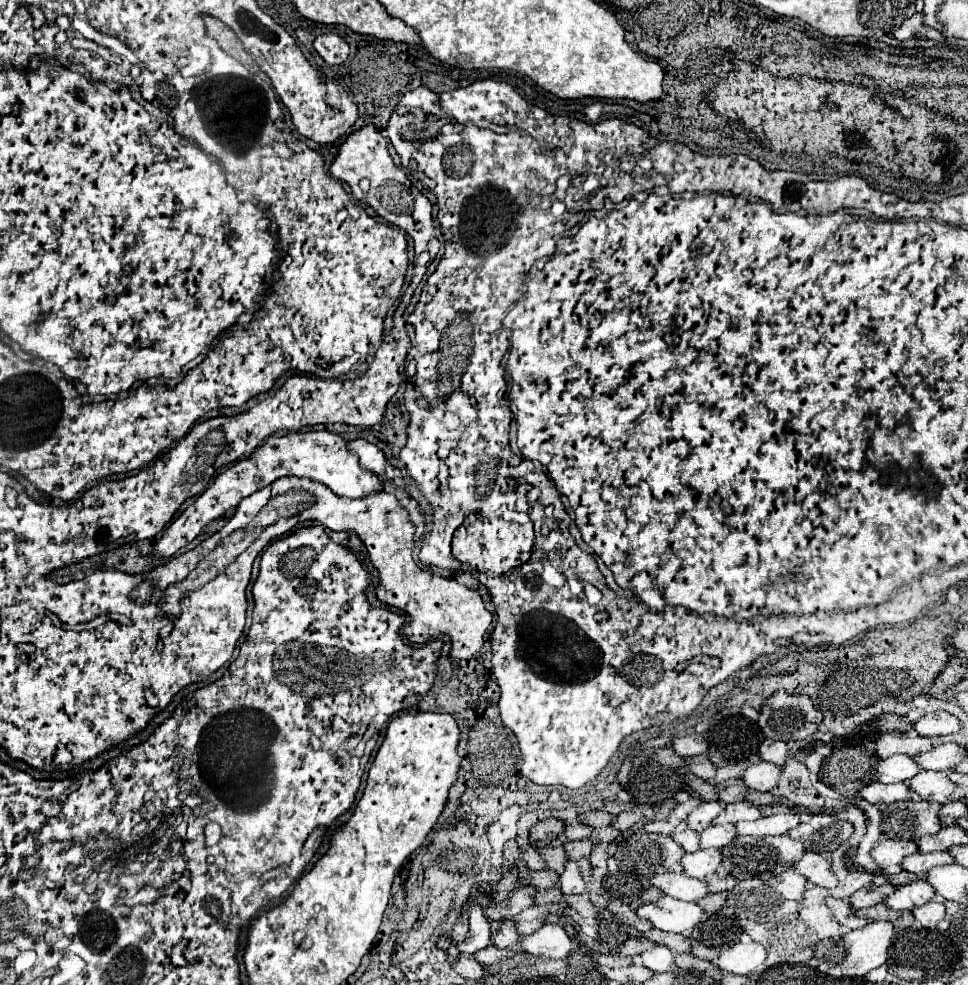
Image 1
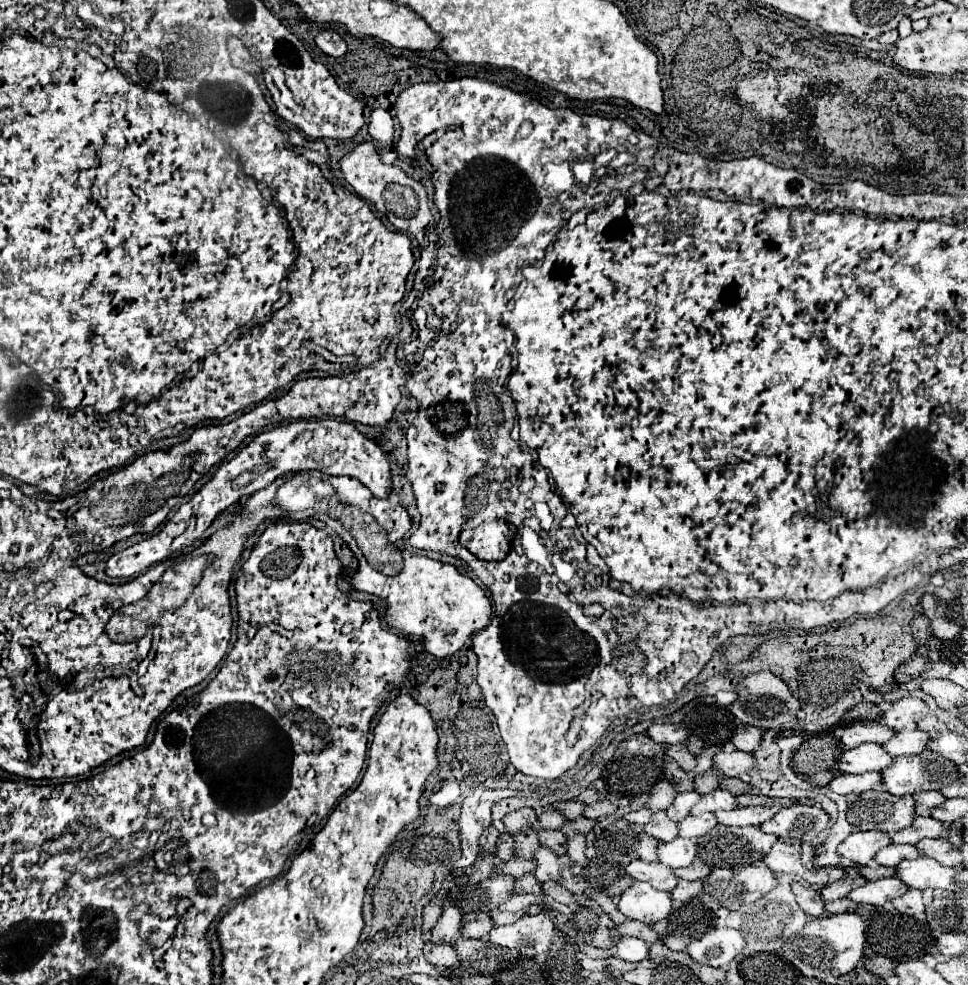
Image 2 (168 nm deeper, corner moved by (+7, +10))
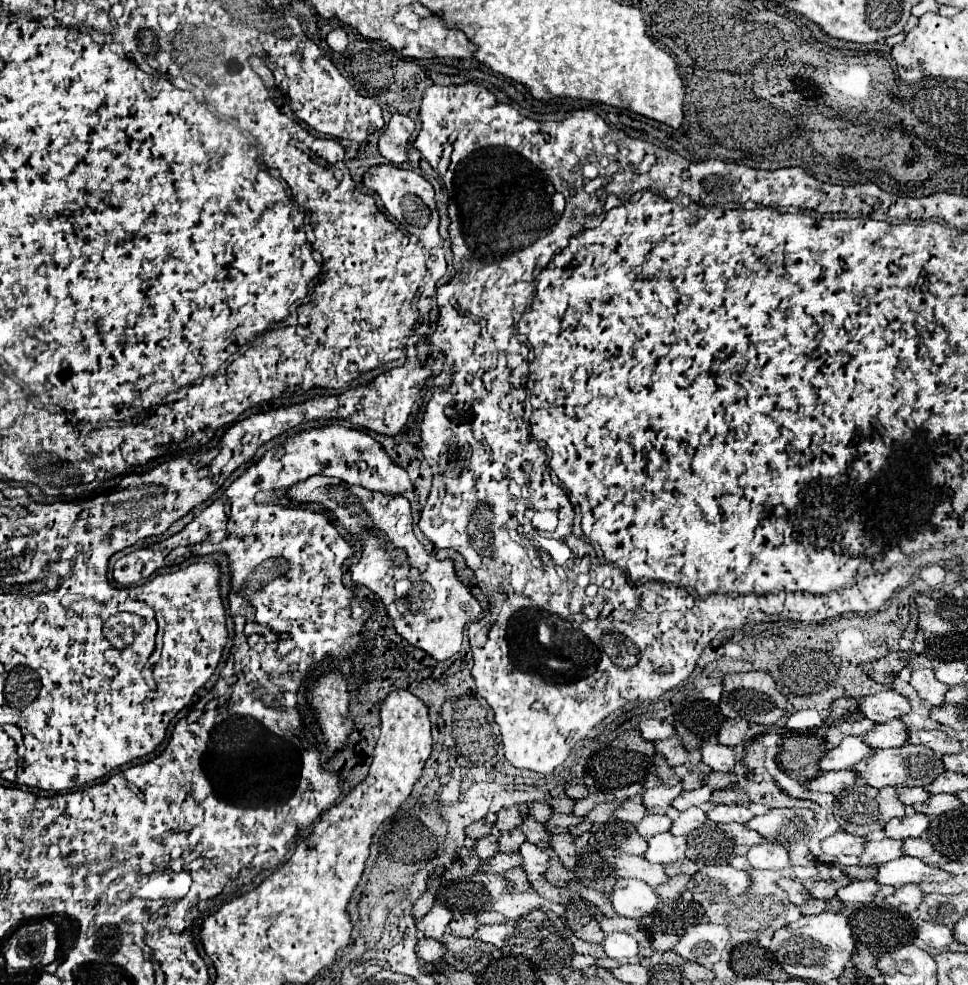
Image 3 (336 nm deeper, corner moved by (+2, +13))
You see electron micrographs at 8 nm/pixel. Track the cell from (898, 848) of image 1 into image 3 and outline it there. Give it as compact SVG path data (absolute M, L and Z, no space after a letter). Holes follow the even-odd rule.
M844 830L832 834L830 838L826 838L822 842L822 848L832 856L838 856L838 854L860 856L864 852L864 846L866 846L866 838L856 836L856 834L848 834Z

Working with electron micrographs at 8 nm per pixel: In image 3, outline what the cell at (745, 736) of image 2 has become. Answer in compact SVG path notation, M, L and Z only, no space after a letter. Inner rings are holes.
M734 718L724 722L720 734L718 734L718 742L726 744L726 746L738 746L748 732L748 722L744 718Z

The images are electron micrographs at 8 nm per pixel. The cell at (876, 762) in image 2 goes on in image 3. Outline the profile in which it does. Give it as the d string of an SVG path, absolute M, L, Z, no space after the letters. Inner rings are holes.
M848 736L840 746L826 752L826 756L820 760L820 768L824 772L852 768L854 764L870 758L872 754L874 754L874 748L870 748L862 738Z

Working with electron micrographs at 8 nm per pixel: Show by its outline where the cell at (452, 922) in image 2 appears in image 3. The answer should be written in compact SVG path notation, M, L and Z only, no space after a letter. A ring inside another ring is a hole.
M434 904L432 910L422 920L416 920L416 926L424 936L440 940L448 932L450 920L452 920L452 912L442 904Z

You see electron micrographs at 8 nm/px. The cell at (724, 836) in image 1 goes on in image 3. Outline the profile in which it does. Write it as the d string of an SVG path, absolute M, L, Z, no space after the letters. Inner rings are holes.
M688 808L686 812L680 812L680 816L672 822L670 832L674 832L676 836L690 834L690 830L696 830L706 820L708 820L708 816L706 816L706 812L702 808Z

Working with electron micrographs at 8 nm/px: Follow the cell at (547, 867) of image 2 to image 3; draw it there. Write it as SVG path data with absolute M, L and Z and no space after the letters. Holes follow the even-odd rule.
M524 842L520 846L520 854L524 858L524 864L522 868L526 870L526 874L530 878L540 878L544 876L544 872L548 870L548 856L544 850L540 850L538 846L530 844L530 842Z

